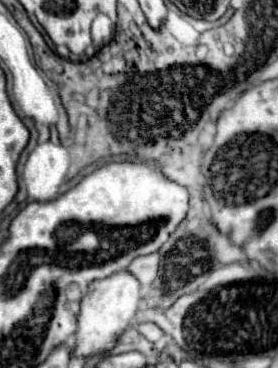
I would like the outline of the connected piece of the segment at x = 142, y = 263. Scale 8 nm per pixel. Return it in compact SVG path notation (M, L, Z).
M155 251L155 253L149 253L149 255L137 257L127 269L129 269L143 285L147 285L147 283L151 283L151 281L157 277L159 265L161 265L161 255Z

